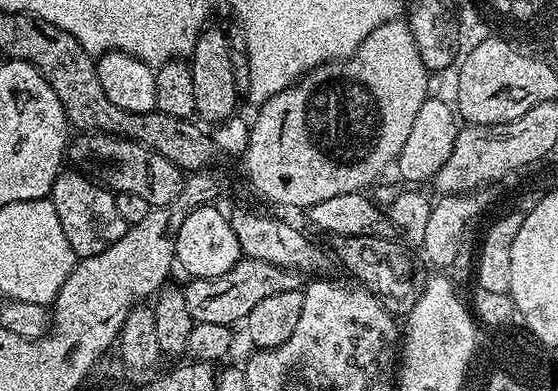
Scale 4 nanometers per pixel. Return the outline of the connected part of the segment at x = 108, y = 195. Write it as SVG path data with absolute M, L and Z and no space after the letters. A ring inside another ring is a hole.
M77 170L59 172L48 199L56 206L56 214L60 214L64 238L68 238L68 246L72 246L75 257L100 254L126 233L128 226L116 211L114 197L115 193L109 188L102 187L98 181Z

